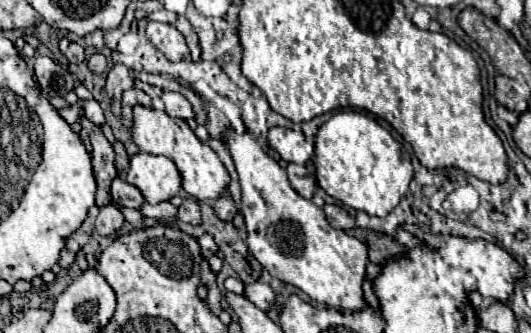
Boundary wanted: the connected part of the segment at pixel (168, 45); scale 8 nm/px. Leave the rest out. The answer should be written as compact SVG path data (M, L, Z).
M149 21L145 27L145 33L149 37L149 41L169 59L169 61L179 61L183 57L189 55L189 49L185 45L183 35L167 23L157 23L157 21Z

